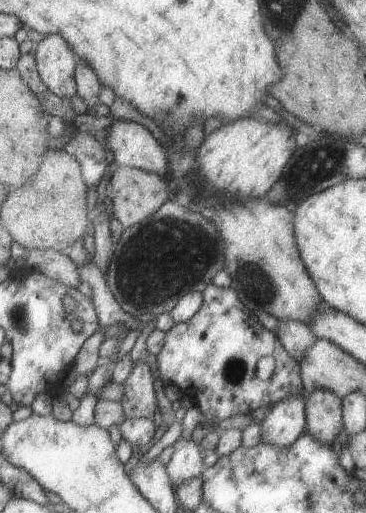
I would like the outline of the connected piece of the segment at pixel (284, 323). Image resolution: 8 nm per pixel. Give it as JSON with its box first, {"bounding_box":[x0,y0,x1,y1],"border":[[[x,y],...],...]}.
{"bounding_box":[275,319,317,362],"border":[[[291,319],[278,320],[275,336],[282,343],[282,347],[286,349],[286,353],[297,362],[304,357],[304,353],[308,351],[308,347],[317,338],[312,333],[312,329],[308,328],[307,325],[299,321],[292,321]]]}

